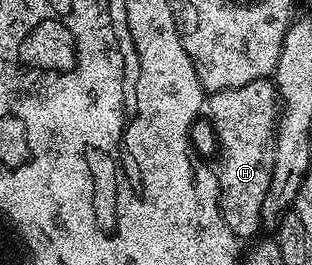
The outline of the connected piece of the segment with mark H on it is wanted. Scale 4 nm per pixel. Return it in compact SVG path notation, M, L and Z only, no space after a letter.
M273 79L248 82L246 86L236 86L232 90L220 90L209 93L208 112L214 123L214 136L218 139L218 205L224 218L226 228L239 238L259 235L258 227L264 224L261 207L264 196L268 194L268 186L272 186L272 170L274 169L274 141L276 139L276 109L280 101Z

